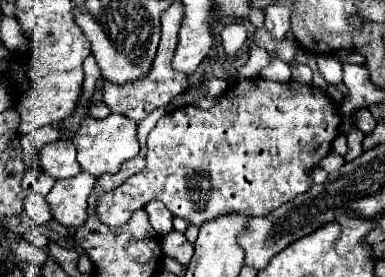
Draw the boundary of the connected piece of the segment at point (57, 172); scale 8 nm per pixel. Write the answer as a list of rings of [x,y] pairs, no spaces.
[[[69,138],[45,144],[41,148],[41,166],[43,166],[43,172],[47,176],[55,178],[55,180],[77,176],[81,170],[77,166],[75,154],[77,154],[75,146],[73,146],[73,142]]]

